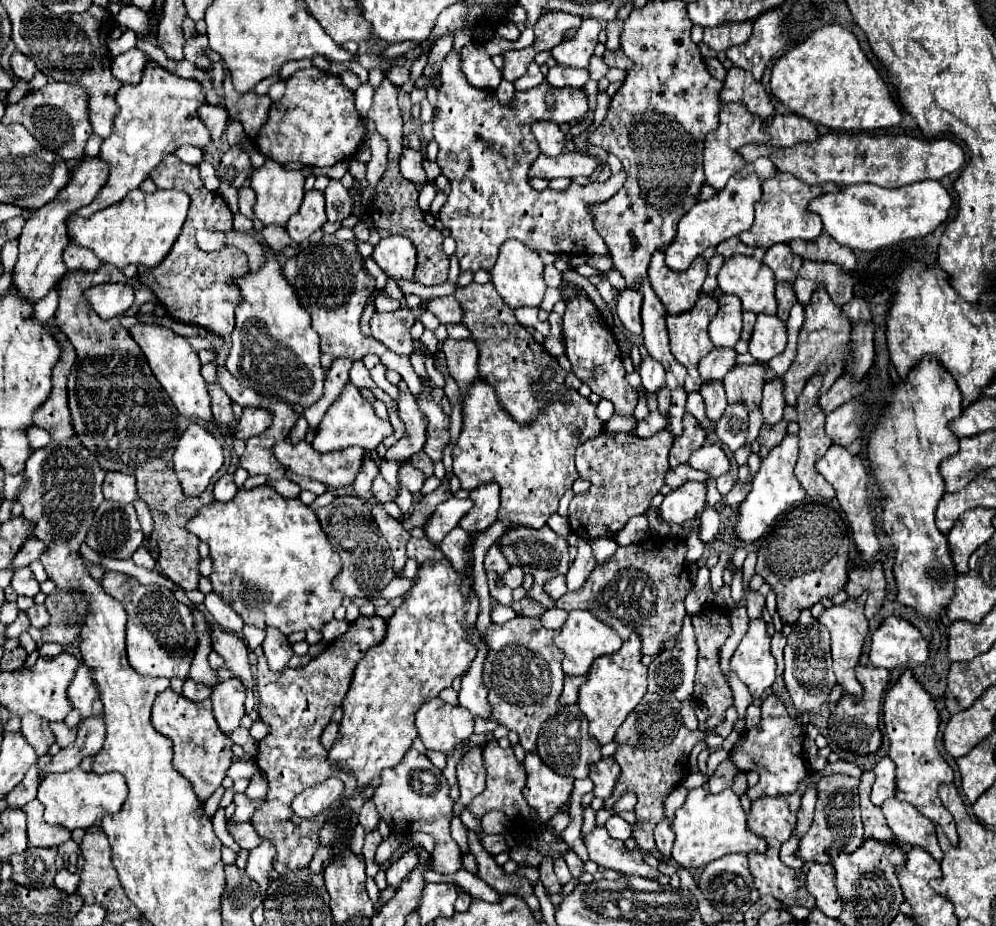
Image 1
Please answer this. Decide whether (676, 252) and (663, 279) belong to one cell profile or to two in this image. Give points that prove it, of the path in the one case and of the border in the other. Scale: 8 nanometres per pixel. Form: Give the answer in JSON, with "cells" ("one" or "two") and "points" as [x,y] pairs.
{"cells":"two","points":[[664,248],[665,264],[668,266],[668,269],[677,270],[677,272],[687,270],[687,268],[689,268],[689,266],[699,256],[702,256]]}

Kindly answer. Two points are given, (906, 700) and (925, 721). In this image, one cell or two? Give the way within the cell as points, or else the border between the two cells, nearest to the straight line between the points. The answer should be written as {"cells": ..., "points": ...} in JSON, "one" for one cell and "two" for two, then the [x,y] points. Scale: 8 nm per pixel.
{"cells":"one","points":[[923,706]]}

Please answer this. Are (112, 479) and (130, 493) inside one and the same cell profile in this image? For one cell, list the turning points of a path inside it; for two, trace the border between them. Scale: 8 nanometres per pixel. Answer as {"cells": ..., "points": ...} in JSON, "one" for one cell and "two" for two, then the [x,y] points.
{"cells":"one","points":[[121,484]]}

